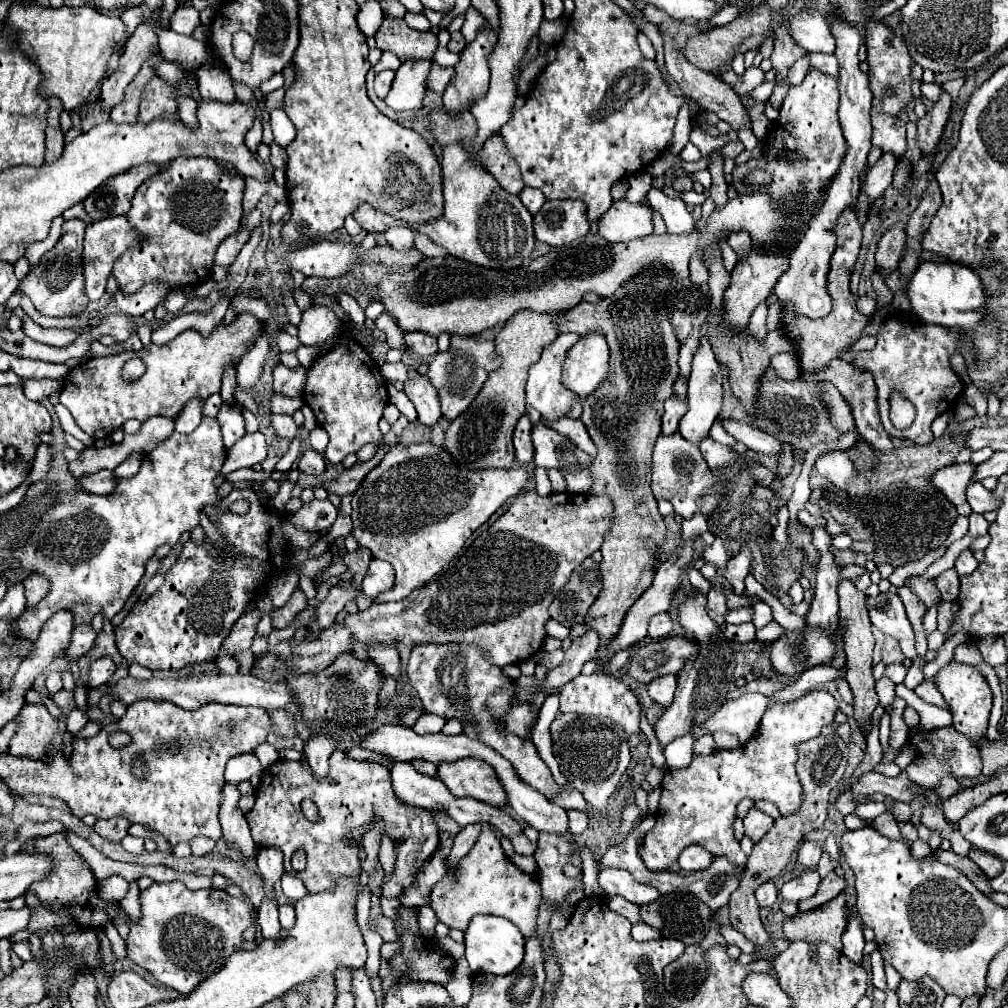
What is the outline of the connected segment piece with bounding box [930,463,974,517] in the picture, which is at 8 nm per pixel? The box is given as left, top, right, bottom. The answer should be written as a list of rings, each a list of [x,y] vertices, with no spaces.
[[[954,463],[954,465],[940,467],[930,477],[930,483],[956,507],[960,515],[966,515],[966,517],[972,513],[964,495],[968,483],[972,481],[972,471],[974,471],[972,463]]]

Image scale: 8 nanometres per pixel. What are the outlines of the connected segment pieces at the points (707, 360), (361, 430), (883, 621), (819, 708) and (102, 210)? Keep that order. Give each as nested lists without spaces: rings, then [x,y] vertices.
[[[702,337],[700,347],[694,353],[692,373],[688,379],[688,411],[682,417],[678,431],[684,435],[684,439],[692,443],[700,443],[700,439],[708,437],[708,431],[714,419],[720,415],[720,409],[722,409],[722,371],[720,371],[720,363],[716,361],[708,339]]]
[[[344,329],[344,337],[324,355],[320,355],[308,369],[308,379],[304,387],[304,401],[314,411],[318,425],[324,427],[330,435],[330,443],[324,451],[324,457],[336,465],[342,463],[348,453],[356,453],[366,443],[382,445],[382,431],[378,421],[382,411],[388,405],[388,391],[384,377],[376,361],[366,353],[364,347],[356,345],[354,337]]]
[[[880,593],[878,597],[866,597],[866,607],[872,625],[880,629],[884,635],[896,637],[906,657],[914,661],[918,657],[914,649],[914,629],[906,617],[900,597],[894,593]]]
[[[814,689],[792,703],[770,703],[768,711],[764,713],[764,719],[760,721],[760,727],[756,729],[756,735],[752,735],[752,739],[748,743],[744,743],[744,747],[730,749],[730,751],[716,749],[710,755],[694,755],[692,763],[688,767],[668,769],[664,773],[664,779],[660,785],[662,797],[660,797],[660,805],[658,805],[658,813],[656,813],[656,825],[644,835],[642,845],[638,847],[638,853],[644,861],[644,865],[650,871],[666,871],[672,863],[677,862],[679,855],[688,845],[696,844],[702,845],[714,857],[726,855],[728,859],[732,859],[732,863],[744,867],[748,857],[742,853],[740,843],[736,841],[734,829],[732,829],[732,823],[736,819],[738,801],[744,797],[750,797],[754,801],[766,799],[766,801],[776,803],[782,815],[792,815],[792,811],[796,811],[796,807],[800,807],[800,799],[802,799],[802,787],[800,787],[800,781],[794,771],[794,759],[798,759],[796,749],[802,741],[808,741],[808,739],[820,735],[822,727],[832,723],[832,717],[836,711],[838,711],[836,699],[822,689]]]
[[[140,165],[132,171],[126,171],[124,175],[116,175],[116,179],[104,183],[104,187],[96,191],[96,195],[88,195],[88,199],[84,201],[86,213],[92,217],[92,221],[100,221],[112,215],[126,215],[130,209],[132,195],[140,187],[140,183],[162,169],[166,167]]]

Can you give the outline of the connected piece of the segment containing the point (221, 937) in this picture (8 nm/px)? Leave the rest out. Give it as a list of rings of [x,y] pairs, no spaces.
[[[182,881],[152,883],[140,893],[142,919],[130,925],[126,939],[128,959],[144,967],[166,987],[188,995],[204,979],[222,969],[226,959],[238,949],[250,949],[244,931],[254,927],[254,905],[248,897],[232,897],[226,891],[190,891]]]

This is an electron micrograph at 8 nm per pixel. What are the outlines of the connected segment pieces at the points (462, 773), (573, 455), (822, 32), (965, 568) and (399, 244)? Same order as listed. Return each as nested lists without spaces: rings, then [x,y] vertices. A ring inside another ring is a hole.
[[[468,757],[454,763],[440,763],[438,775],[456,797],[474,797],[494,807],[502,807],[508,803],[506,791],[494,767],[486,761]]]
[[[544,423],[532,425],[532,445],[534,445],[534,463],[538,467],[556,467],[564,471],[570,493],[588,493],[592,487],[592,477],[588,469],[588,455],[572,447],[568,439],[556,433]]]
[[[806,7],[800,9],[790,25],[788,25],[790,37],[798,47],[804,51],[820,51],[820,53],[832,53],[834,51],[834,39],[832,33],[828,31],[828,21],[818,9]]]
[[[966,549],[966,551],[962,551],[962,553],[956,557],[954,569],[958,571],[958,575],[970,575],[970,573],[974,571],[974,567],[976,567],[976,565],[978,565],[978,563],[976,563],[976,559],[974,559],[972,551],[970,551],[970,549]]]
[[[390,227],[384,235],[388,245],[396,251],[408,251],[414,247],[414,231],[408,227]]]

